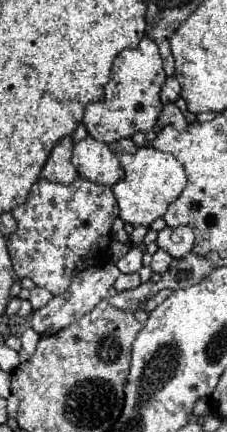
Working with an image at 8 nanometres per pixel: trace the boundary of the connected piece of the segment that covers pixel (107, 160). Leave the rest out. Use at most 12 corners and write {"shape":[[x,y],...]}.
{"shape":[[85,137],[71,163],[91,181],[113,185],[123,169],[111,149]]}

